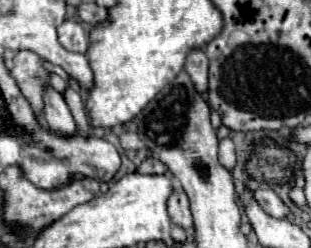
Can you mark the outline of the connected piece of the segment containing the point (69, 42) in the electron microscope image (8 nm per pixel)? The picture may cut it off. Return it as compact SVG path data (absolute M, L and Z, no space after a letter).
M63 21L57 29L57 35L59 35L59 43L69 51L85 53L89 47L87 33L79 21Z

